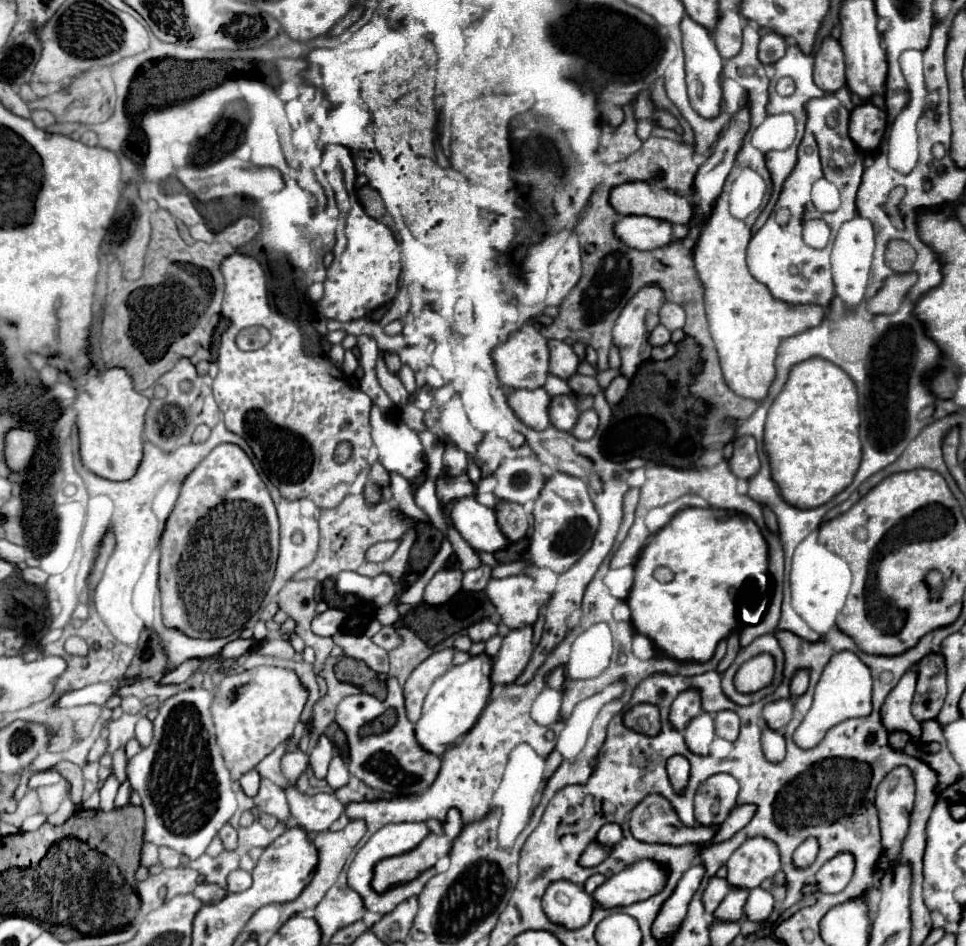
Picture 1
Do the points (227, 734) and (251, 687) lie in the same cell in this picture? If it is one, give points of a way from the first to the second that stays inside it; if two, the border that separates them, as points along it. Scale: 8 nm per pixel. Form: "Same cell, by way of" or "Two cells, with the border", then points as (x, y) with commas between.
Same cell, by way of (233, 710)

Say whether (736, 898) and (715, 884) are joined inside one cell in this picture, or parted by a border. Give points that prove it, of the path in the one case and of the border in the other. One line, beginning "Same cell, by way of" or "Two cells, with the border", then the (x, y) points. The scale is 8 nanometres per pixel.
Two cells, with the border (712, 917), (713, 913), (716, 911), (716, 908), (720, 906), (720, 902), (724, 900), (726, 894), (728, 894), (731, 887)

